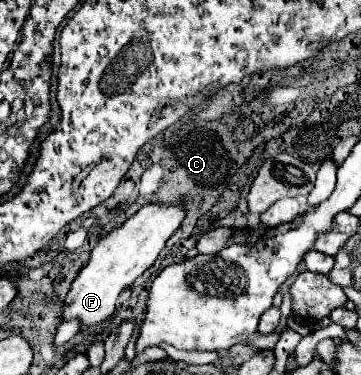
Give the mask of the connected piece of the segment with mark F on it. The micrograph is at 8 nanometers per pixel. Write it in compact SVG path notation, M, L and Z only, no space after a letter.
M145 205L121 227L105 235L91 251L89 263L79 271L71 291L67 293L61 313L63 321L77 319L81 327L95 327L107 321L115 313L119 293L131 287L133 281L155 263L167 239L179 229L183 217L185 213L181 205Z

